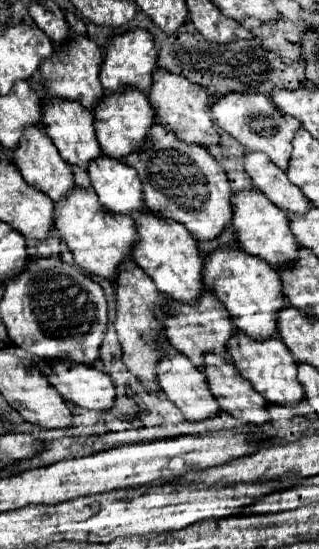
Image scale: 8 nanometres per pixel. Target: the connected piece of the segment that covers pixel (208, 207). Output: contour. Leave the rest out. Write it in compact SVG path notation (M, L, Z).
M155 122L147 134L143 150L135 150L135 154L129 154L123 162L135 168L143 182L145 208L163 218L185 224L195 240L213 240L231 222L233 190L225 170L207 152L207 148L181 142L175 132L163 130L163 126Z

